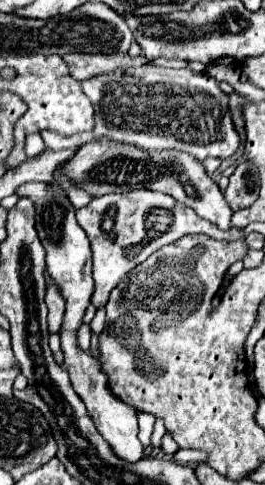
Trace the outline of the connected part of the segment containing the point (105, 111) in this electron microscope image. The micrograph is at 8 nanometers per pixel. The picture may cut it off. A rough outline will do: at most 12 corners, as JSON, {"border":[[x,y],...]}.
{"border":[[141,65],[81,89],[95,127],[53,151],[105,135],[229,159],[229,95],[207,73]]}

